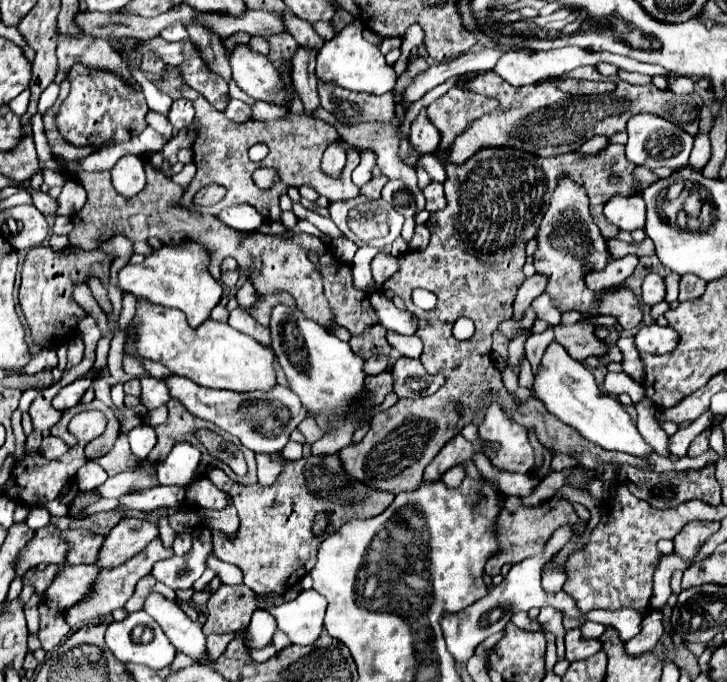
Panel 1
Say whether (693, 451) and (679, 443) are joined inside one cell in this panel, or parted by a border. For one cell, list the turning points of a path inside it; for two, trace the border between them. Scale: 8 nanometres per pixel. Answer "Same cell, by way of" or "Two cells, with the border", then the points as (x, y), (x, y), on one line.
Two cells, with the border (687, 455), (688, 448), (694, 441), (694, 438), (705, 429), (711, 428)

